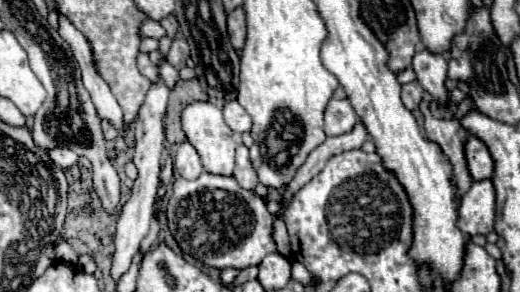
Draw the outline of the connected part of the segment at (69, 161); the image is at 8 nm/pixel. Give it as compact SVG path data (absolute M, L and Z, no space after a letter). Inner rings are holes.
M50 148L50 150L46 150L46 152L48 152L48 156L52 158L52 162L54 162L56 166L60 166L60 168L70 168L70 166L74 166L76 160L78 160L78 156L76 156L76 154L70 154L68 148Z

